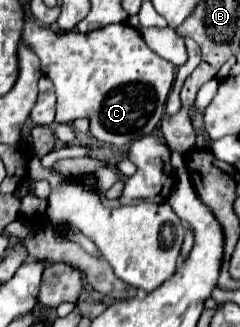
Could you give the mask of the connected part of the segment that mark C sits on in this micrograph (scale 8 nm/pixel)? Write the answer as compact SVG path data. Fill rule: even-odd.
M27 20L23 26L23 40L33 48L33 52L41 60L41 70L47 78L51 78L57 94L57 124L71 124L77 118L89 118L89 132L95 140L125 146L137 138L143 138L153 132L153 128L161 122L165 114L167 94L173 86L175 66L171 62L159 58L141 38L141 34L129 24L109 24L99 30L81 34L77 30L57 32L47 26L37 24L35 20Z

